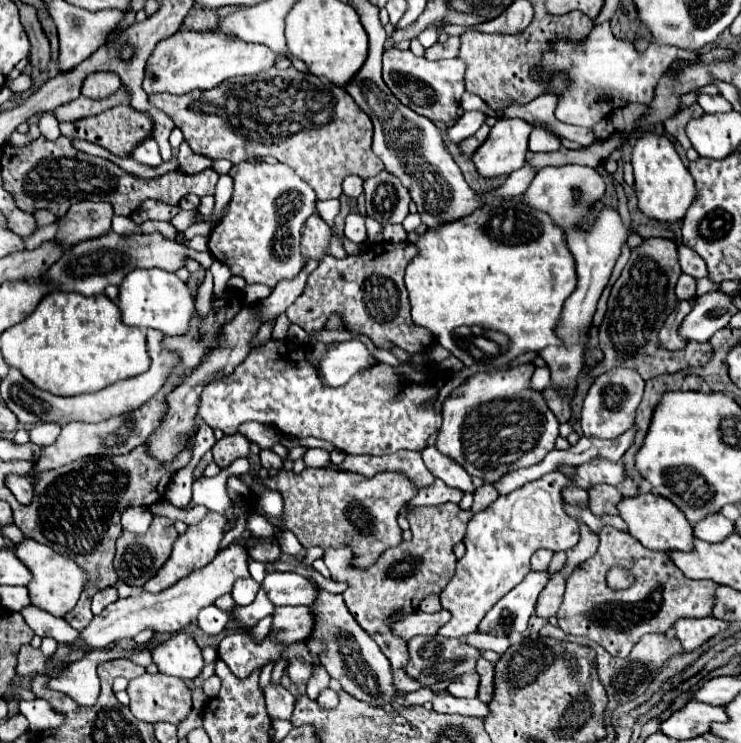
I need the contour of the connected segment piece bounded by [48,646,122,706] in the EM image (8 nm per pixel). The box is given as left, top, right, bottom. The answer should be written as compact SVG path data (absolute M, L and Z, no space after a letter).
M116 646L110 650L88 652L82 660L72 662L72 666L66 668L66 674L62 678L50 680L48 688L68 694L70 698L74 698L82 706L92 706L98 700L98 692L100 692L96 668L102 662L110 662L110 660L122 656L116 652L120 652Z

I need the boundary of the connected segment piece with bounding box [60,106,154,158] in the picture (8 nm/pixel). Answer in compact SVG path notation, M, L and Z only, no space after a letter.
M114 106L94 118L82 118L82 122L68 122L68 124L60 124L60 132L66 136L66 138L72 138L72 140L88 140L88 142L94 142L102 148L106 148L108 152L120 156L120 158L126 158L132 154L132 150L146 138L152 136L152 128L154 128L154 122L148 114L142 114L138 110L134 110L132 106Z

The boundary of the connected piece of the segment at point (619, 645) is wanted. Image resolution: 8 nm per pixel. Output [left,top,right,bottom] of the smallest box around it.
[558,526,716,658]

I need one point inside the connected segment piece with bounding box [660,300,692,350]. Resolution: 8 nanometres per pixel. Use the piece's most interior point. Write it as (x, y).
(669, 336)

